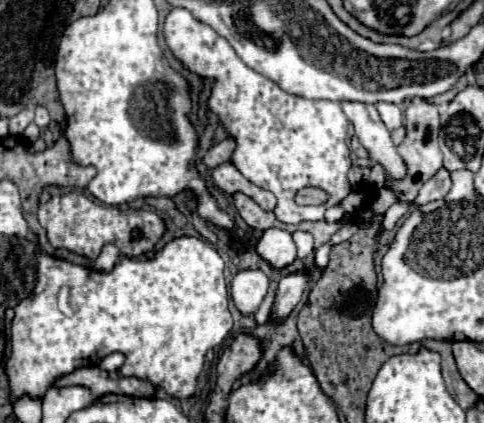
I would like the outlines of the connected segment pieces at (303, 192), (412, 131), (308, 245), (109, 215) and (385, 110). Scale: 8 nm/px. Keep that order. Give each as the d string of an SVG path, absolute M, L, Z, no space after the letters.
M301 188L295 200L297 204L323 204L327 200L327 194L319 188Z
M423 98L409 100L407 110L405 110L405 128L407 128L407 136L397 146L397 152L405 160L407 174L401 180L397 180L397 184L389 184L389 180L387 180L385 188L399 196L397 202L413 204L421 186L443 166L443 156L439 150L439 112L437 112L437 106L431 100L423 100Z
M293 232L293 240L297 244L297 256L299 258L305 258L307 254L313 252L313 234L311 232Z
M67 192L61 196L51 196L47 202L39 204L39 222L47 230L49 242L55 248L67 248L75 254L81 254L93 260L99 256L101 248L107 242L117 244L125 256L147 254L153 250L153 246L165 232L165 224L155 212L135 210L135 208L127 212L117 206L99 204L83 196L81 192Z
M377 102L377 110L379 110L379 116L381 116L381 120L385 122L385 126L389 130L395 130L403 124L403 112L401 112L401 122L399 122L399 108L395 104Z

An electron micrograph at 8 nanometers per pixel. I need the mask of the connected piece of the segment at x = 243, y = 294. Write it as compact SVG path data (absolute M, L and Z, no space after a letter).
M241 270L231 280L231 298L243 314L255 314L267 294L269 278L263 270Z

